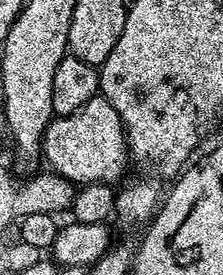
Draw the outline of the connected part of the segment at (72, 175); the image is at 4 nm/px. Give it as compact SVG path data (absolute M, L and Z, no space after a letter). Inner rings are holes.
M103 96L91 98L78 112L53 117L44 133L42 156L52 165L50 170L53 175L59 175L73 184L116 184L116 181L123 176L128 162L130 166L130 149L128 135L124 133L124 121L120 118L120 113L112 107L110 100L106 100Z

